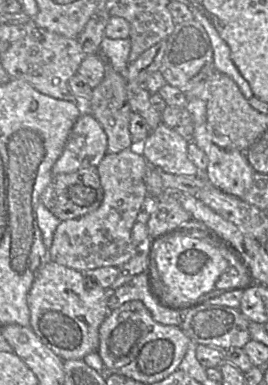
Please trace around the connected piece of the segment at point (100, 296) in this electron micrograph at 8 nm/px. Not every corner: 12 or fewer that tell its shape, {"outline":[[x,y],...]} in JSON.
{"outline":[[50,260],[30,328],[63,360],[97,352],[109,291]]}

